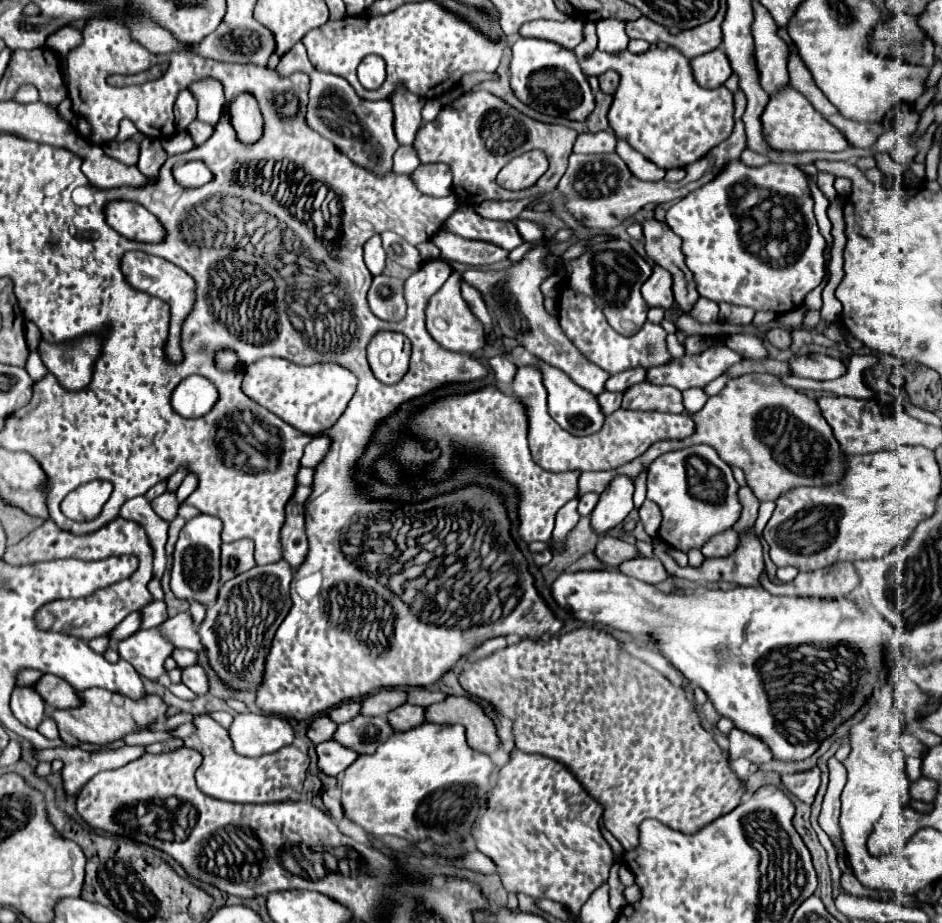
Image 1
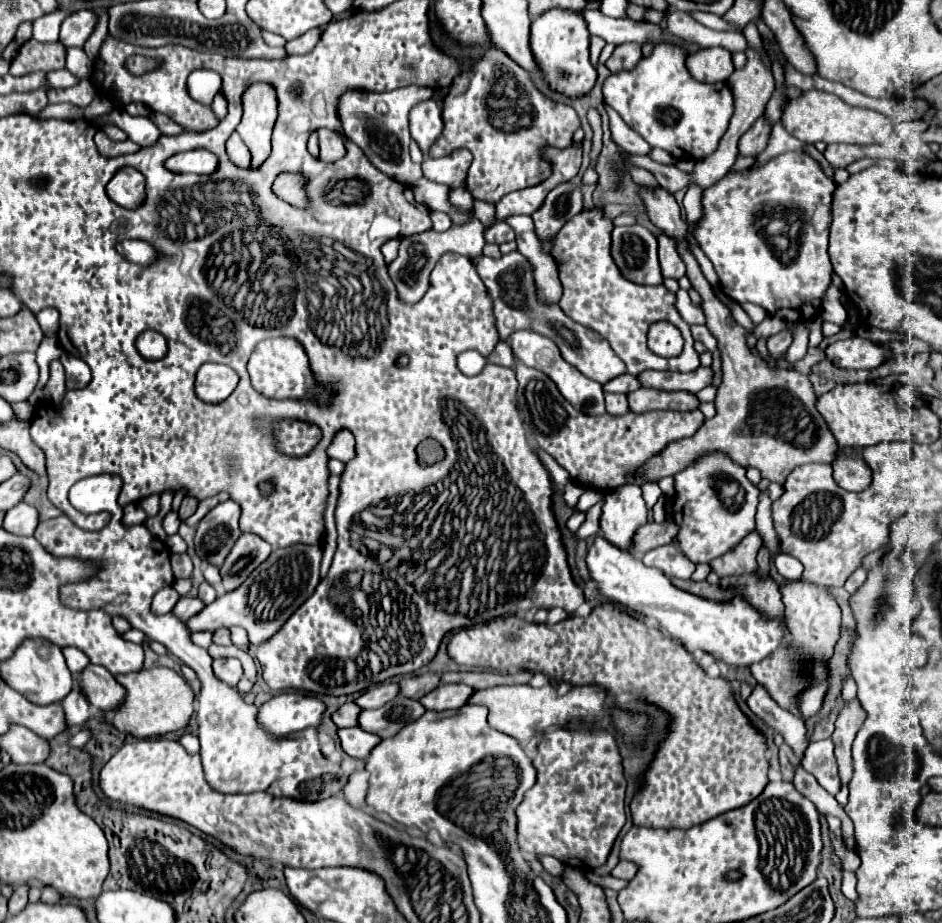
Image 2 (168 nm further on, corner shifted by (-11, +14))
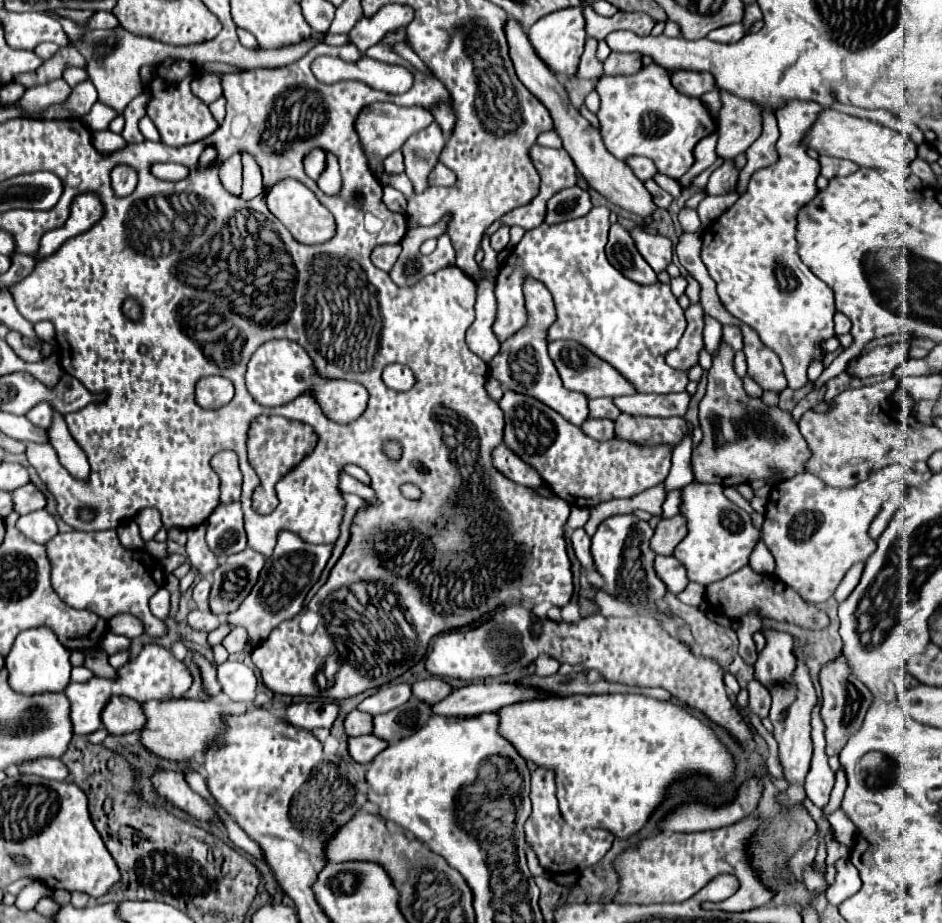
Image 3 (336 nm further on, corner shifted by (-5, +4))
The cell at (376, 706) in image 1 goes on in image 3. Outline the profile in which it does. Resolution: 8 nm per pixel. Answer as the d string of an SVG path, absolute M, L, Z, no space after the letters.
M426 678L426 680L418 680L416 684L412 684L412 696L430 706L446 698L450 692L452 692L450 684L446 684L440 678Z

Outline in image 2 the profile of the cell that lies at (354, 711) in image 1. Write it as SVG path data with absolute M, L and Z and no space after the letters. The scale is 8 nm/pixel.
M384 682L384 684L378 684L378 686L366 690L362 696L358 696L356 704L364 710L366 708L380 708L386 702L394 700L398 694L400 694L400 686L396 682Z

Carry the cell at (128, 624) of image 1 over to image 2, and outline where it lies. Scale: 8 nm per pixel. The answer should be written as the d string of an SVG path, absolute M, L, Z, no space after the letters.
M166 586L160 592L156 592L156 596L152 600L152 612L154 614L170 614L178 600L180 600L178 592L172 586Z

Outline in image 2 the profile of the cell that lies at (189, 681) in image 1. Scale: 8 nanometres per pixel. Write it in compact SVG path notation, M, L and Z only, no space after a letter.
M220 658L214 660L214 674L222 682L228 682L230 686L236 686L242 678L242 664L238 658Z

